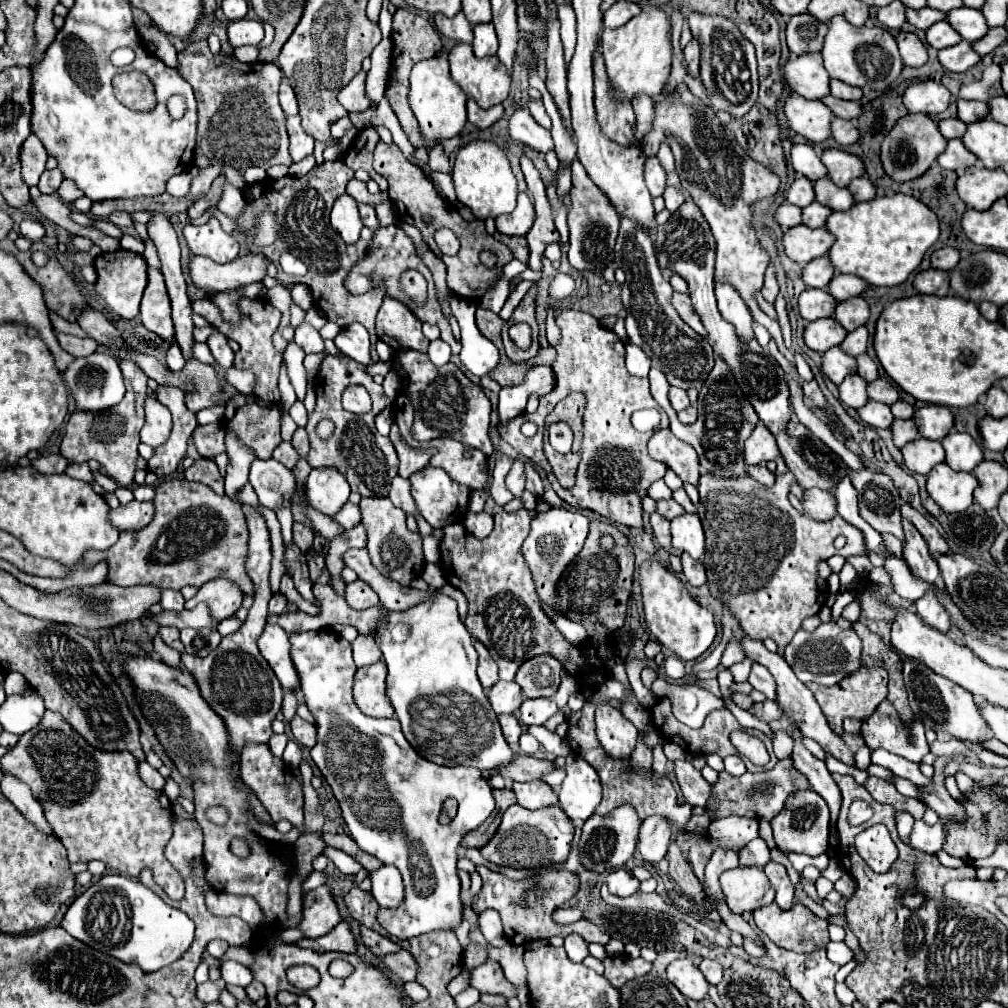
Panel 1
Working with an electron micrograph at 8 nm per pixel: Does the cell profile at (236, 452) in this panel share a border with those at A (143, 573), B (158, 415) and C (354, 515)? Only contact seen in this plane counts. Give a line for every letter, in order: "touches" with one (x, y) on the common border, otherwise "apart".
A: touches (231, 499)
B: apart
C: apart

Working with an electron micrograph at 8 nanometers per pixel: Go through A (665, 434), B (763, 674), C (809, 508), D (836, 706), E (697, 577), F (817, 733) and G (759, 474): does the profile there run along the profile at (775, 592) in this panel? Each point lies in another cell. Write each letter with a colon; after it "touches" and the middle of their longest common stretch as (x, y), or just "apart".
A: touches (698, 478)
B: apart
C: touches (818, 521)
D: apart
E: touches (704, 569)
F: touches (739, 625)
G: touches (758, 481)

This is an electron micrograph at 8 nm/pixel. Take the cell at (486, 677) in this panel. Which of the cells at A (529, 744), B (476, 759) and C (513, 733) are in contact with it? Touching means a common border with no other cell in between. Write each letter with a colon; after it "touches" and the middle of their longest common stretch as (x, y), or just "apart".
A: apart
B: touches (477, 666)
C: apart

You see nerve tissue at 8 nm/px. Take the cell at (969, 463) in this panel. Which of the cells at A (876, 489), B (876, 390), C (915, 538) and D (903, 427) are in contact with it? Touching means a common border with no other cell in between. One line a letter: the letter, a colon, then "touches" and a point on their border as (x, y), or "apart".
A: apart
B: apart
C: apart
D: apart

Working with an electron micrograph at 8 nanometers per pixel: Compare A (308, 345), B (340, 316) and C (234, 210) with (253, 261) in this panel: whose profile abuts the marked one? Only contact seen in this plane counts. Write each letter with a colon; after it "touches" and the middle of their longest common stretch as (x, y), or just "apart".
A: apart
B: touches (257, 252)
C: apart

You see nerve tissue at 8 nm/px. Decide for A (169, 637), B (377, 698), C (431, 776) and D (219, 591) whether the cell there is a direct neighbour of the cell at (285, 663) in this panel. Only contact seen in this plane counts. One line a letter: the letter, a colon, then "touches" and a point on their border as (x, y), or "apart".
A: apart
B: apart
C: touches (292, 661)
D: apart

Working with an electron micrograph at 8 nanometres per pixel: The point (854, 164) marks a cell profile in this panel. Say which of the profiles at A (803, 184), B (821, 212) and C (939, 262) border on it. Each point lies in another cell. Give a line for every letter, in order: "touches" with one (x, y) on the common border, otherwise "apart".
A: apart
B: apart
C: apart

